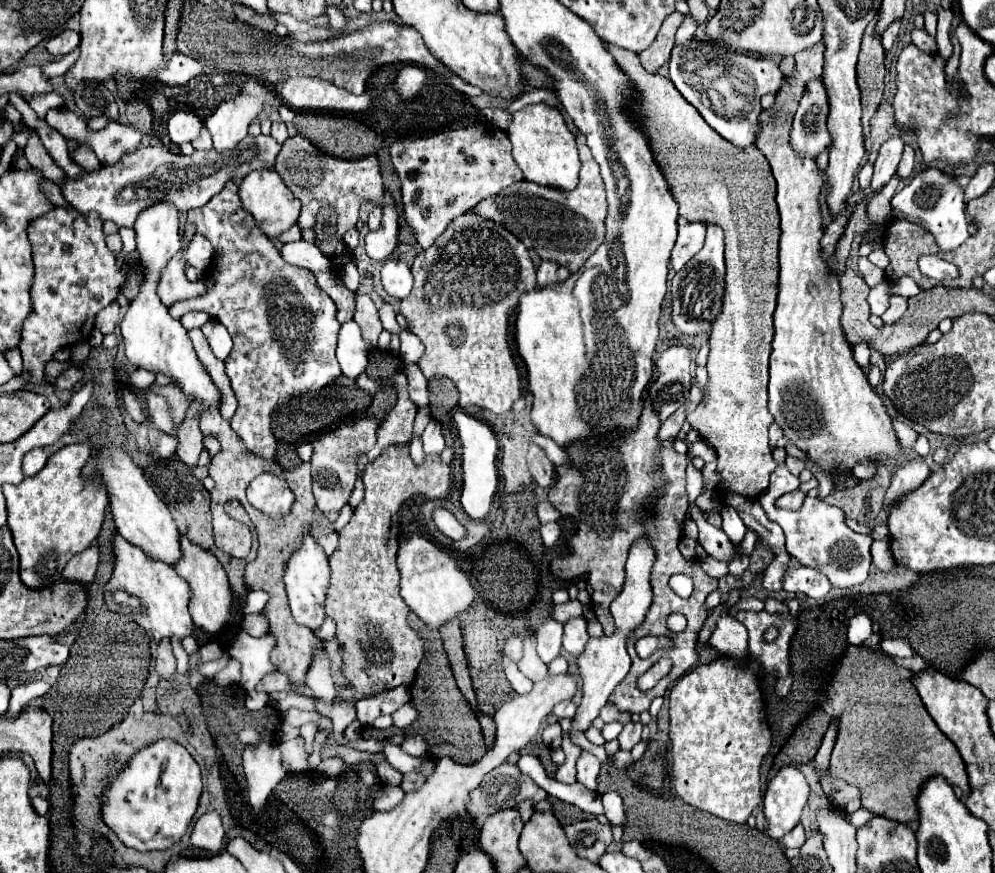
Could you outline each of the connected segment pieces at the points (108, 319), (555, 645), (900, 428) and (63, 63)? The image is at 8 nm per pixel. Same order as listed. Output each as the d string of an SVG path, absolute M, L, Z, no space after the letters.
M114 301L112 305L108 305L106 309L102 309L96 317L96 329L102 331L102 335L108 335L108 333L114 333L116 331L116 325L118 325L118 303Z
M548 619L542 625L538 625L536 631L534 631L538 657L546 665L560 655L560 649L562 649L562 627L564 627L562 623L558 623L554 619Z
M892 419L892 427L894 427L894 433L896 433L900 445L904 445L904 447L912 447L914 445L918 433L912 427L908 427L906 423L902 423L898 419Z
M78 45L72 53L68 53L66 57L62 57L60 61L56 61L56 63L48 63L48 65L44 67L46 75L48 75L48 77L54 77L54 75L62 75L62 73L66 73L66 71L68 71L68 67L78 59L79 53L80 48Z

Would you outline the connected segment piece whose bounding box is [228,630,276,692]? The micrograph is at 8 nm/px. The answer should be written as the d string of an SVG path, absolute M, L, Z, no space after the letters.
M243 630L233 639L228 652L241 663L240 685L247 692L255 690L264 675L276 671L270 663L270 651L275 644L276 639L270 634L254 638Z

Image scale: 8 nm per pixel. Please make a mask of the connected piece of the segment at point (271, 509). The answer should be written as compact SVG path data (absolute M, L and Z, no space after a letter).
M262 473L248 485L248 501L252 507L278 519L290 513L294 493L288 489L288 483L284 479L272 473Z

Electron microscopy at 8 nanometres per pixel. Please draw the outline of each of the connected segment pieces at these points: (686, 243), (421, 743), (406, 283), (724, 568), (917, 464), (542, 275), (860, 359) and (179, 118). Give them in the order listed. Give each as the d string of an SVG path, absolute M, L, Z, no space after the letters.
M688 223L678 227L678 239L672 249L672 269L680 271L704 245L704 225L702 223Z
M410 735L406 737L406 741L402 743L402 749L412 755L412 757L420 757L420 759L428 759L428 743L422 735Z
M392 257L382 265L382 285L386 289L386 293L394 299L404 299L410 295L412 291L412 275L410 275L410 267Z
M709 556L701 561L701 567L708 575L718 579L729 573L727 563L715 560Z
M910 459L902 465L896 467L894 475L892 475L892 483L886 491L886 499L884 499L884 509L890 509L890 503L902 495L906 495L910 489L918 489L924 479L930 475L930 467L926 465L924 459Z
M542 259L536 275L538 275L538 287L546 287L550 283L560 283L562 279L568 277L566 267L560 267L558 263L552 263L546 259Z
M868 343L854 345L854 359L862 369L870 367L870 347L868 347Z
M178 111L168 119L168 133L170 133L172 143L176 143L176 145L190 143L194 137L200 135L200 129L202 129L202 123L192 113Z

